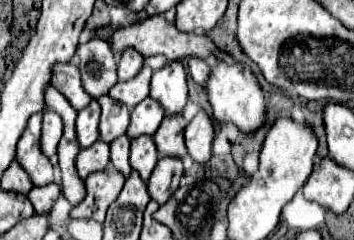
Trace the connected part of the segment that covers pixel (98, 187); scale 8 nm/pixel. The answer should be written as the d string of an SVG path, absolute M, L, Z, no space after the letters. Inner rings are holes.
M112 165L108 169L92 173L86 179L86 197L78 203L78 207L70 211L70 217L86 217L102 223L108 205L118 197L124 181L124 175L118 173L118 169Z

